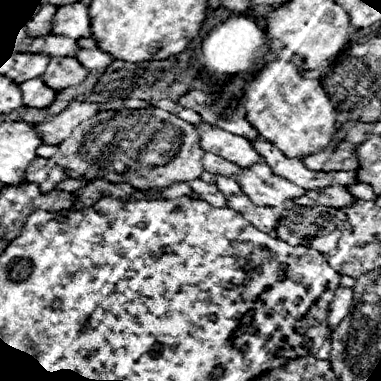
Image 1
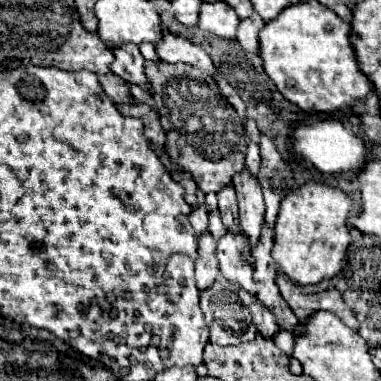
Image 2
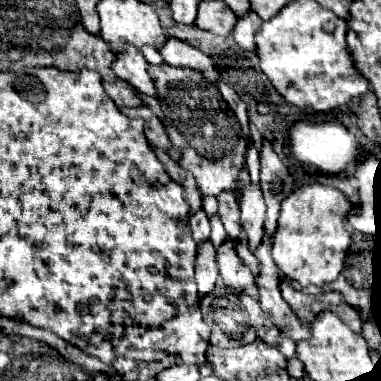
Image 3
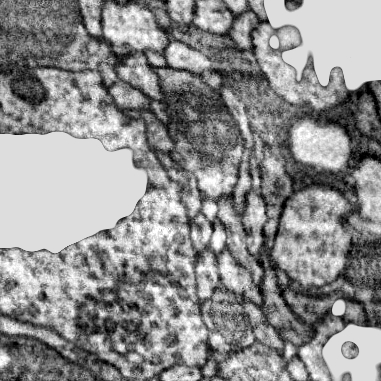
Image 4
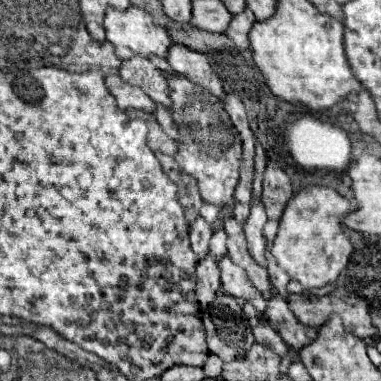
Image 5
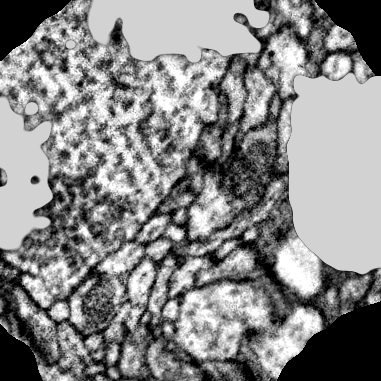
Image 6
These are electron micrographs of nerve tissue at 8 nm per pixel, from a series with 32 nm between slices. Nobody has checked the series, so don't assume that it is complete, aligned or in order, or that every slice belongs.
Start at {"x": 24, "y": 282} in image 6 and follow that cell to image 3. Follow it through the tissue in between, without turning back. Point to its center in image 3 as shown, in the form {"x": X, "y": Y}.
{"x": 185, "y": 375}

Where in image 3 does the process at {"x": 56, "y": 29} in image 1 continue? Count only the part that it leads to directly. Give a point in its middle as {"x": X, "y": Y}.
{"x": 267, "y": 1}

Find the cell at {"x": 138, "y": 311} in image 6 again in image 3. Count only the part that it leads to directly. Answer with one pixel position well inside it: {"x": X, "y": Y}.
{"x": 236, "y": 273}

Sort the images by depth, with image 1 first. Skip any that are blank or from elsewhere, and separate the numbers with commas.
1, 2, 3, 4, 5, 6

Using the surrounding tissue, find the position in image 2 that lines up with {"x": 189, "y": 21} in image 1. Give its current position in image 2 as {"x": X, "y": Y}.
{"x": 333, "y": 98}

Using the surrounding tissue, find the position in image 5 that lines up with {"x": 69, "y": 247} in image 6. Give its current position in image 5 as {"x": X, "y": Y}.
{"x": 167, "y": 323}

